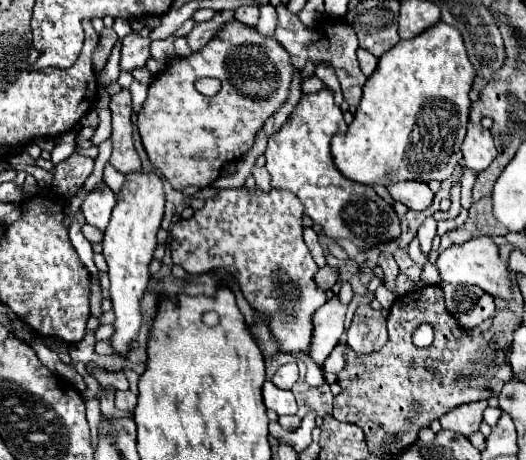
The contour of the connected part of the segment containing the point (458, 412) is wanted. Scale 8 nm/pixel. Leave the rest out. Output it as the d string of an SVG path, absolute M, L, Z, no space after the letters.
M476 401L476 403L468 403L468 405L458 405L456 409L444 413L444 417L440 417L440 423L444 429L450 429L454 433L460 435L470 435L474 431L478 431L480 423L482 423L482 411L488 407L486 401Z

